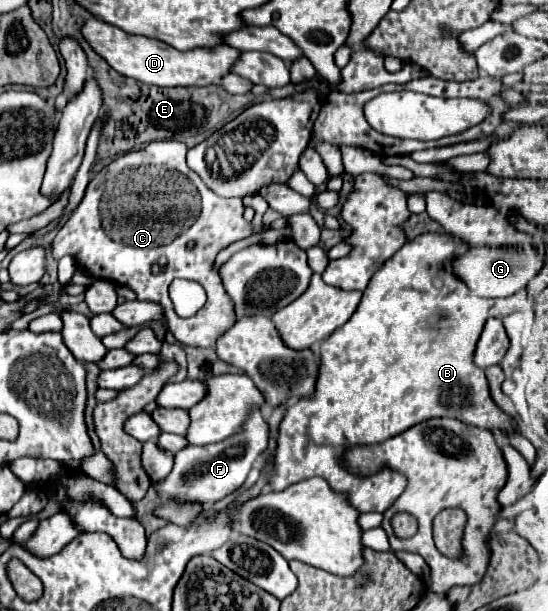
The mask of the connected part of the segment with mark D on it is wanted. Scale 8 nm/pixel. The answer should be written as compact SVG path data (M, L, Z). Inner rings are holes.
M89 18L83 26L83 36L93 46L97 54L101 54L111 68L115 68L119 74L135 78L143 84L155 84L155 86L211 86L217 84L223 76L227 76L233 68L233 62L241 56L241 50L231 46L217 46L215 50L189 50L179 52L173 50L165 42L157 42L155 38L145 38L137 34L125 34L123 30L117 30L117 26L109 26L107 22L101 22L101 18Z

